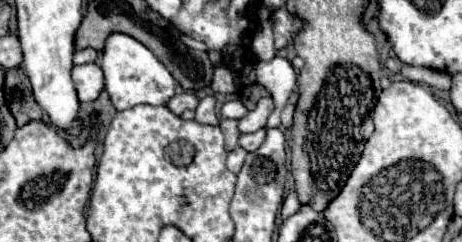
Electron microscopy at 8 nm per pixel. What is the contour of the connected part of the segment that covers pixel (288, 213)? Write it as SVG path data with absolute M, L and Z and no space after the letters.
M290 191L290 195L284 201L284 207L282 207L282 221L292 217L292 213L296 213L296 209L300 209L298 197L296 197L296 191Z

